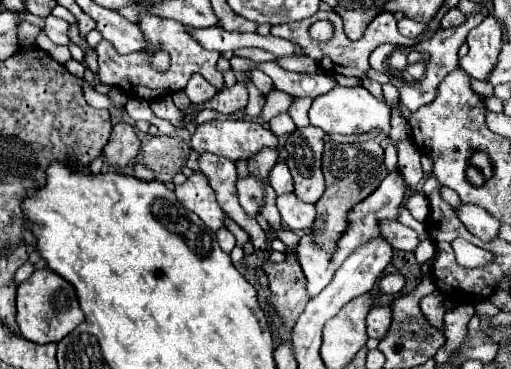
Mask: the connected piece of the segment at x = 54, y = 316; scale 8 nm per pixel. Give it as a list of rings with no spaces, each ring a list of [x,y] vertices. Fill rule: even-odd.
[[[37,269],[27,281],[19,283],[17,289],[17,325],[25,339],[33,343],[59,343],[69,335],[77,325],[85,321],[83,311],[79,309],[75,287],[59,277],[51,269]]]

